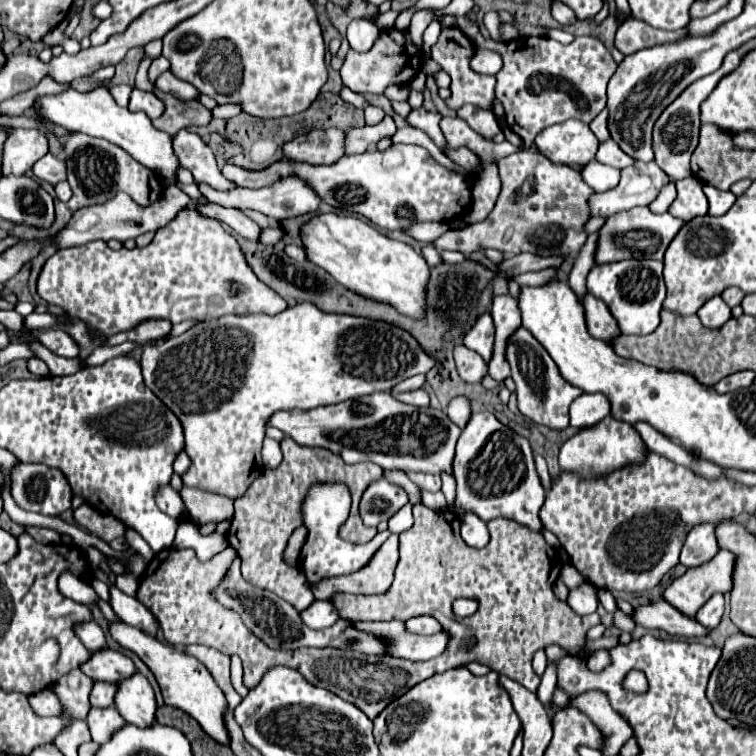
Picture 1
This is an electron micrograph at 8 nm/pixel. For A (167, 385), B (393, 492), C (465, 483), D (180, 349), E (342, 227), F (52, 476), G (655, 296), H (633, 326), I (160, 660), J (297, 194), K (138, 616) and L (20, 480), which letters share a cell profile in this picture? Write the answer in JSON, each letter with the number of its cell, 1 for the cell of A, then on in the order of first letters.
{"A":1,"B":2,"C":3,"D":1,"E":4,"F":5,"G":6,"H":6,"I":7,"J":8,"K":9,"L":5}

